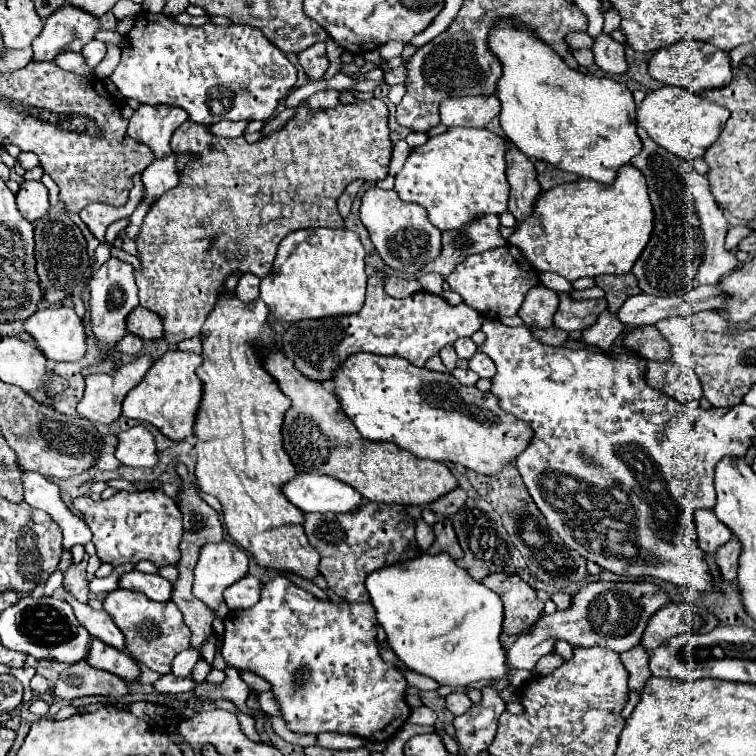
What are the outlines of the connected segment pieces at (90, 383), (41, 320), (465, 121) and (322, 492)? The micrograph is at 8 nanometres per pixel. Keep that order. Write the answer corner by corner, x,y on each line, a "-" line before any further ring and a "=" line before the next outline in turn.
137,357
133,363
123,365
115,375
91,375
85,379
85,395
77,405
77,413
89,421
111,425
121,417
125,395
139,385
153,361
=
71,307
43,309
23,325
47,359
79,361
85,353
83,323
=
481,95
475,99
445,99
441,103
441,123
447,127
485,129
499,113
501,103
495,95
=
299,475
283,487
283,493
303,513
353,513
363,503
351,485
325,475

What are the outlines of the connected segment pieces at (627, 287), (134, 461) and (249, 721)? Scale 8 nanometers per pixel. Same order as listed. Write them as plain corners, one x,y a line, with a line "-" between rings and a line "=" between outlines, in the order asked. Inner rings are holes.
627,273
627,275
601,275
601,277
595,277
595,283
597,283
597,287
601,287
605,291
605,299
607,299
611,313
615,313
625,303
627,297
641,293
637,279
631,273
=
131,427
117,435
119,443
115,449
115,457
127,467
155,467
157,465
157,449
153,435
143,427
=
242,712
237,713
237,718
240,727
242,727
241,730
243,731
243,733
247,735
247,737
249,737
249,739
251,739
252,741
259,742
260,736
255,730
254,719
247,714
243,714

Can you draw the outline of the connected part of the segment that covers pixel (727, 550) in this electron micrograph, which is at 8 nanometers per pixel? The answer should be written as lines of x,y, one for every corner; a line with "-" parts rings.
731,535
731,539
717,551
717,565
721,567
721,575
727,581
733,581
737,577
739,555
741,555
741,543
735,535

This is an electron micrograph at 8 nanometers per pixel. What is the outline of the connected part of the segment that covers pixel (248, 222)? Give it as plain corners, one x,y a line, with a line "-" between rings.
375,97
373,99
367,99
367,101
357,99
355,103
347,103
347,105
339,103
337,107
319,109
319,111
313,111
307,105
307,101
301,101
299,107
297,107
297,111
295,111
295,115
279,131
271,133
269,137
259,139
257,143
247,143
243,137
237,137
237,139
217,137
217,135
211,133
211,127
209,125
199,125
199,123
193,123
193,121
187,119
173,133
171,149
177,155
191,153
191,155
195,155
195,159
187,161
185,167
181,169
181,173
179,173
179,185
173,187
171,191
167,191
165,195
161,195
155,201
155,205
149,209
149,213
143,219
143,225
139,229
139,235
135,239
137,253
139,253
139,261
141,261
141,269
135,271
135,281
137,281
137,287
139,287
139,301
141,301
141,307
145,307
145,309
149,309
149,311
153,311
157,315
161,315
163,325
165,325
163,339
169,341
169,343
181,343
185,339
191,339
191,337
199,335
199,331
203,327
203,319
211,311
211,307
215,303
215,295
221,291
227,275
231,275
233,271
253,273
257,277
269,275
271,265
273,265
273,259
275,259
275,253
277,253
277,245
281,243
281,239
287,233
297,231
297,229
309,229
309,227
343,227
343,217
337,211
337,199
345,191
345,187
353,179
379,181
379,179
385,179
387,177
387,167
389,167
389,159
391,159
391,149
393,149
393,145
389,141
389,123
387,123
387,117
389,117
387,105
381,99
375,99

